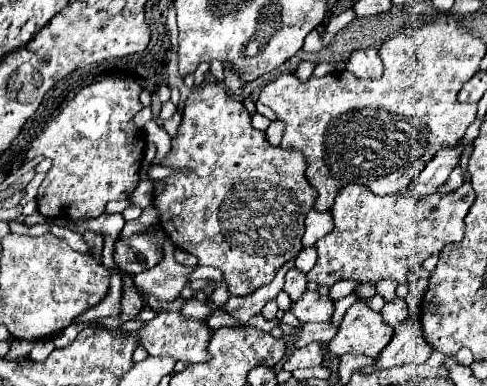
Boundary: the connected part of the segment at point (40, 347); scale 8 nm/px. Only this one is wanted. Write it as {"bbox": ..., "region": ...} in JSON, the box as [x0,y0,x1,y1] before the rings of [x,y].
{"bbox":[29,339,55,361],"region":[[[51,339],[45,341],[37,341],[29,355],[34,361],[44,361],[48,355],[55,349]]]}

